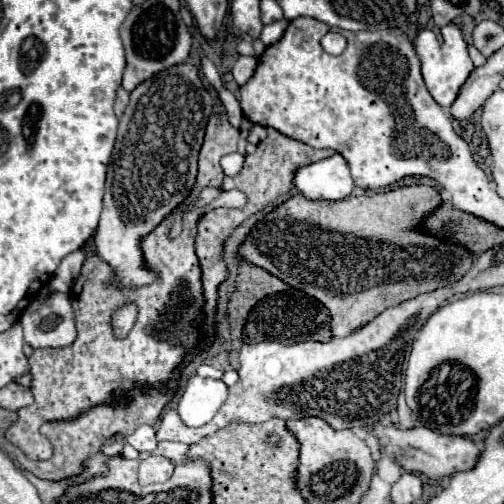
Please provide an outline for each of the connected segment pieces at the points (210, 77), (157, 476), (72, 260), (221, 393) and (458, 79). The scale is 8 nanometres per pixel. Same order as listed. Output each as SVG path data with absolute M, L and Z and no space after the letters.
M204 56L202 60L200 60L200 68L202 68L202 72L204 72L204 76L206 76L206 80L216 88L216 90L220 90L222 88L222 80L220 80L220 74L218 74L218 70L216 70L216 66Z
M150 456L140 464L140 484L164 482L172 476L172 464L162 456Z
M76 250L76 252L68 254L60 262L56 274L50 280L52 290L56 290L56 292L68 292L72 288L72 284L76 282L76 276L80 276L82 262L84 262L84 252L82 250Z
M192 374L178 400L178 414L188 426L204 426L220 410L224 396L228 396L228 386L222 380Z
M450 22L444 28L440 28L440 32L442 32L442 42L438 40L438 36L432 30L428 30L428 28L420 30L414 40L414 50L422 62L422 76L424 76L428 92L440 106L448 106L448 104L452 104L452 100L456 100L456 92L460 90L460 86L468 78L468 74L474 70L474 64L468 56L468 42L464 40L462 26Z

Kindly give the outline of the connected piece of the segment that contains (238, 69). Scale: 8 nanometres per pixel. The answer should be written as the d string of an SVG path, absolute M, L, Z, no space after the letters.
M240 56L232 68L232 74L234 74L234 80L238 82L238 86L242 86L254 72L256 68L256 58L254 56Z

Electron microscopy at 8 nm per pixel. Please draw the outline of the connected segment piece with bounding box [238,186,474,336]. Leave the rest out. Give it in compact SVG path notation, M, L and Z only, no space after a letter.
M402 186L402 188L396 188L396 190L388 190L388 192L374 192L374 194L364 194L364 196L350 196L348 200L340 200L340 202L328 202L328 200L304 200L304 196L296 194L292 198L288 198L286 202L282 202L278 208L274 208L270 214L264 216L264 220L260 220L250 232L248 236L244 238L244 242L240 244L238 252L242 258L246 258L248 262L256 264L256 266L262 266L264 270L268 270L270 274L278 276L280 280L284 280L286 284L290 284L292 288L296 290L302 290L306 292L308 296L320 300L328 312L330 312L330 330L332 330L332 336L348 336L352 334L356 328L368 324L370 320L374 320L378 314L382 314L386 308L392 308L404 300L410 300L410 298L416 298L418 294L424 294L424 292L430 292L430 290L436 290L436 288L442 288L442 286L448 286L448 284L454 284L456 280L460 280L460 276L464 276L464 272L472 266L472 260L474 256L456 246L456 244L446 244L434 236L428 236L424 232L418 230L418 224L420 220L424 218L424 214L428 214L432 208L438 208L440 206L440 196L434 188L430 186Z

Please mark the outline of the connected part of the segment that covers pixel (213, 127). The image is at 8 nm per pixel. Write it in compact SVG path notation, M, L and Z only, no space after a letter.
M226 114L210 116L204 144L198 156L198 178L196 178L198 190L202 190L204 186L222 188L224 172L220 168L220 158L230 152L236 152L238 136L240 136L240 130L228 124Z

